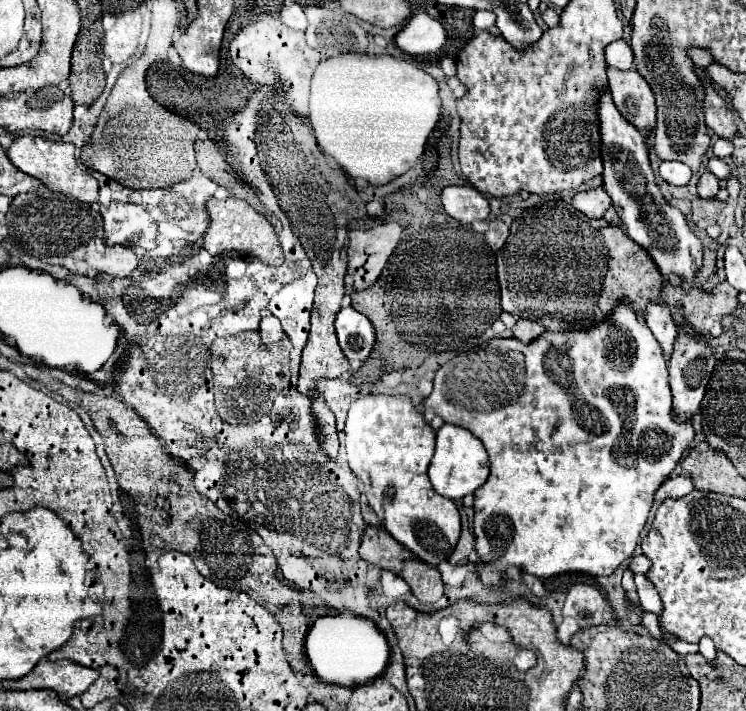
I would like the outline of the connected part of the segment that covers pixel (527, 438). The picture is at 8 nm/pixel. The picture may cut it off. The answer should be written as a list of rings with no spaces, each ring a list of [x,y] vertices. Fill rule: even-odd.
[[[622,302],[622,306],[618,306],[618,310],[614,310],[614,318],[610,318],[610,322],[602,322],[600,326],[594,326],[590,330],[564,330],[564,332],[546,332],[542,334],[542,338],[538,338],[538,342],[532,342],[530,346],[524,346],[522,342],[518,342],[516,338],[494,338],[486,344],[482,344],[480,348],[476,348],[474,352],[468,352],[468,354],[460,354],[456,358],[452,358],[450,362],[446,362],[434,376],[434,390],[428,398],[424,398],[424,408],[432,408],[438,416],[442,416],[444,422],[448,424],[458,424],[466,430],[470,430],[486,448],[488,452],[488,462],[490,462],[490,474],[488,474],[488,480],[484,482],[482,488],[478,488],[474,492],[474,536],[476,536],[476,562],[480,564],[478,568],[478,580],[484,584],[484,588],[488,590],[500,590],[504,586],[504,576],[506,576],[506,570],[508,566],[514,566],[526,574],[532,574],[536,578],[552,578],[552,576],[558,576],[558,574],[566,574],[566,572],[584,572],[584,574],[590,574],[590,576],[610,576],[624,560],[628,560],[638,544],[638,536],[646,524],[646,518],[650,514],[650,508],[652,508],[652,502],[654,502],[654,492],[660,488],[660,484],[670,476],[670,472],[676,468],[676,464],[680,462],[682,454],[688,450],[688,444],[694,440],[694,428],[690,422],[686,422],[686,426],[678,426],[672,422],[670,418],[670,406],[672,406],[672,392],[670,392],[670,384],[668,384],[668,374],[666,374],[666,364],[664,364],[664,358],[662,358],[662,350],[658,346],[658,340],[650,334],[650,328],[646,326],[646,322],[638,322],[638,316],[634,314],[634,310],[630,310],[630,306],[626,306],[626,302]],[[580,398],[590,404],[590,406],[580,406]]]

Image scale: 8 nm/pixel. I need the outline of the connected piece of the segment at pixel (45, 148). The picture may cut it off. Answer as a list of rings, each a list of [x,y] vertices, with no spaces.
[[[30,134],[24,136],[16,136],[10,144],[10,148],[6,150],[6,156],[10,158],[10,162],[22,170],[24,174],[30,174],[34,178],[38,178],[42,184],[46,184],[52,192],[60,192],[60,194],[70,194],[74,198],[78,198],[80,202],[98,202],[98,180],[80,170],[76,160],[74,160],[74,144],[66,144],[66,142],[52,142],[52,140],[44,140],[44,138],[34,138]]]

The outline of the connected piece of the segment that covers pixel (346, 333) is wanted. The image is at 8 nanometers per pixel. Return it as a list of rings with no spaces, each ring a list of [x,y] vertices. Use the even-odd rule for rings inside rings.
[[[352,306],[342,308],[336,316],[336,334],[348,360],[366,360],[374,346],[374,328],[370,320]]]

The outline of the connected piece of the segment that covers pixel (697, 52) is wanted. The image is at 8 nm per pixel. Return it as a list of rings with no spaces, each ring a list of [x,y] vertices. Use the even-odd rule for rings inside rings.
[[[690,48],[690,58],[694,60],[694,64],[696,64],[696,66],[702,66],[702,68],[706,68],[706,66],[714,64],[714,58],[712,58],[712,54],[710,54],[708,50]]]

